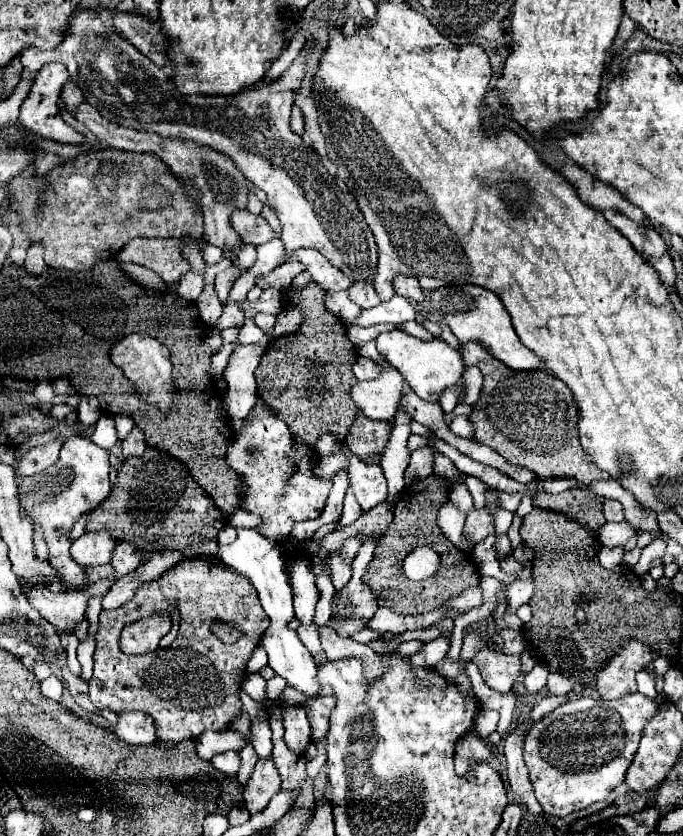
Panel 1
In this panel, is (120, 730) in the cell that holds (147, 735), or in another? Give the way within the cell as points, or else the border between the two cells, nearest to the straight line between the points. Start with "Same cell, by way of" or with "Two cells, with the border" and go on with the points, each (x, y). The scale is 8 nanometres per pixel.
Same cell, by way of (130, 733)

